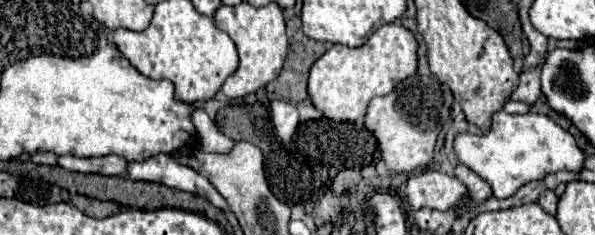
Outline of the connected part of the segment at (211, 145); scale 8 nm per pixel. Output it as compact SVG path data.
M194 108L192 110L192 124L196 126L198 138L200 138L200 146L208 152L230 152L230 148L234 146L234 140L224 136L216 124L208 118L208 114L202 108Z

